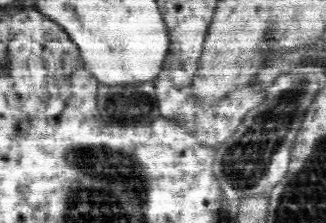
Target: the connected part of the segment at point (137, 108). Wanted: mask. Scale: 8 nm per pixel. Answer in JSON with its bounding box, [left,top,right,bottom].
[97,82,161,127]

